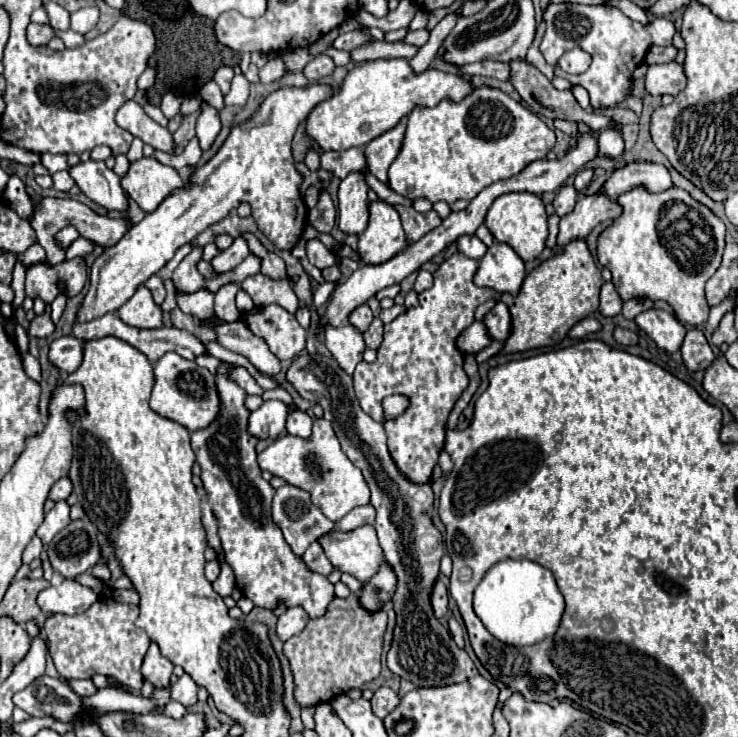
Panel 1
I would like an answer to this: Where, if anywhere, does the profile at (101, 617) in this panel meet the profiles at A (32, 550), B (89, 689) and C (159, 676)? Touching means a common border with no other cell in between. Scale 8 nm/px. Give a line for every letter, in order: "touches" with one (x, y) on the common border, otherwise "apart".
A: apart
B: touches (79, 679)
C: touches (142, 661)

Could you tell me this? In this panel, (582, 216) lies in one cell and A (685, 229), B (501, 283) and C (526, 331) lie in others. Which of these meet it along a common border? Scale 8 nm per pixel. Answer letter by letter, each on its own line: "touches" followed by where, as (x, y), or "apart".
A: touches (620, 207)
B: apart
C: touches (569, 242)

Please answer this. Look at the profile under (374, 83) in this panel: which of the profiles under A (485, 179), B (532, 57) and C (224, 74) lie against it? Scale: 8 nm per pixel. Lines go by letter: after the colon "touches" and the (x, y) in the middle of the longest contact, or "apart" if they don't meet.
A: touches (441, 100)
B: apart
C: apart

